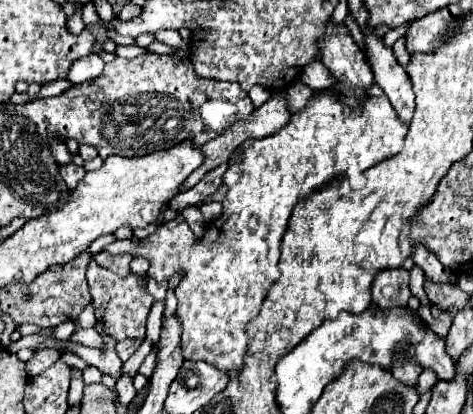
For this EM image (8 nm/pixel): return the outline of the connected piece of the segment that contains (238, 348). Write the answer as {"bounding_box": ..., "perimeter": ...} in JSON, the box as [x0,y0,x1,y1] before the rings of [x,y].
{"bounding_box":[105,88,407,372],"perimeter":[[[327,88],[319,90],[317,98],[309,102],[305,110],[293,114],[287,128],[281,128],[275,136],[267,136],[261,140],[247,140],[239,146],[239,160],[229,162],[227,172],[223,174],[223,184],[229,188],[223,200],[223,214],[213,220],[201,238],[187,226],[183,214],[177,214],[171,222],[165,222],[147,236],[145,240],[115,240],[105,250],[111,254],[133,254],[149,260],[147,278],[153,280],[169,280],[173,274],[183,272],[179,286],[175,288],[175,296],[179,300],[177,318],[181,322],[181,350],[185,360],[203,360],[213,364],[219,370],[235,370],[239,372],[245,364],[247,354],[247,324],[259,314],[259,308],[275,280],[277,262],[281,254],[281,242],[287,228],[287,220],[291,210],[305,200],[309,194],[325,188],[333,180],[343,176],[351,176],[363,172],[383,160],[389,160],[401,150],[403,138],[407,134],[407,126],[399,122],[391,102],[387,96],[371,96],[365,100],[361,110],[351,110]]]}

